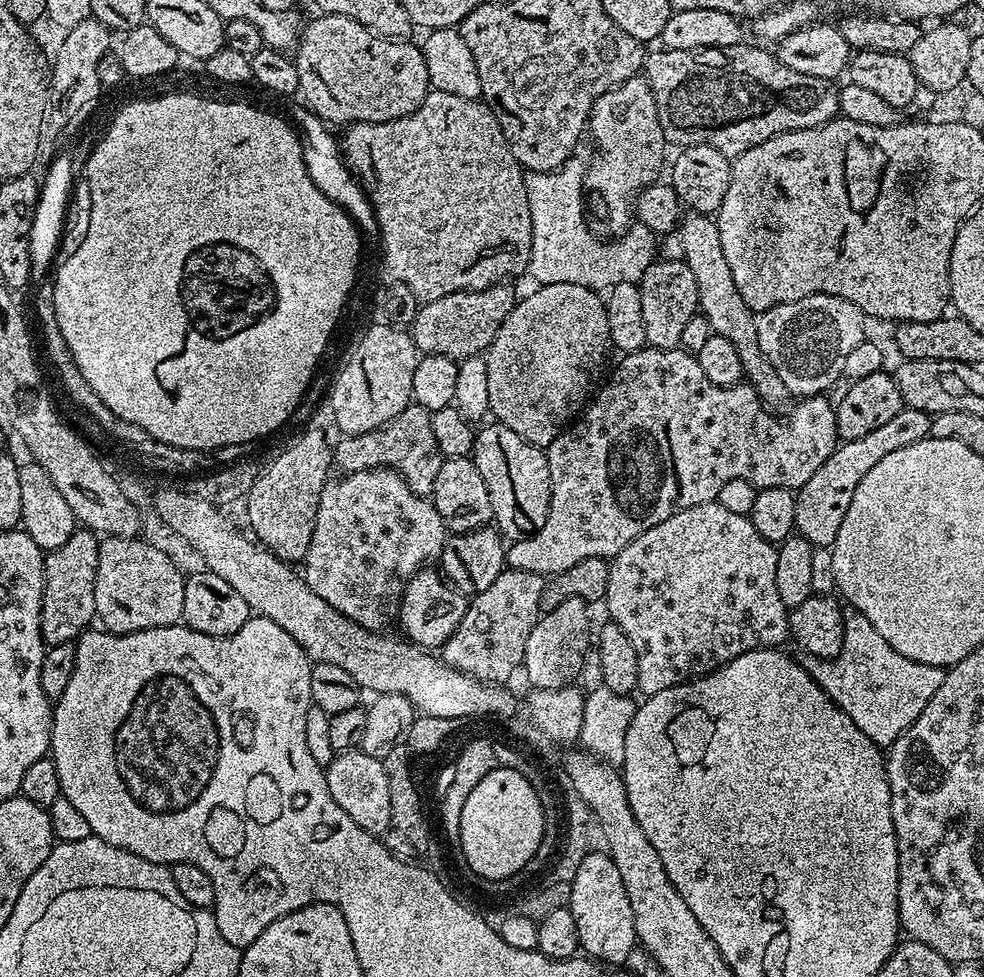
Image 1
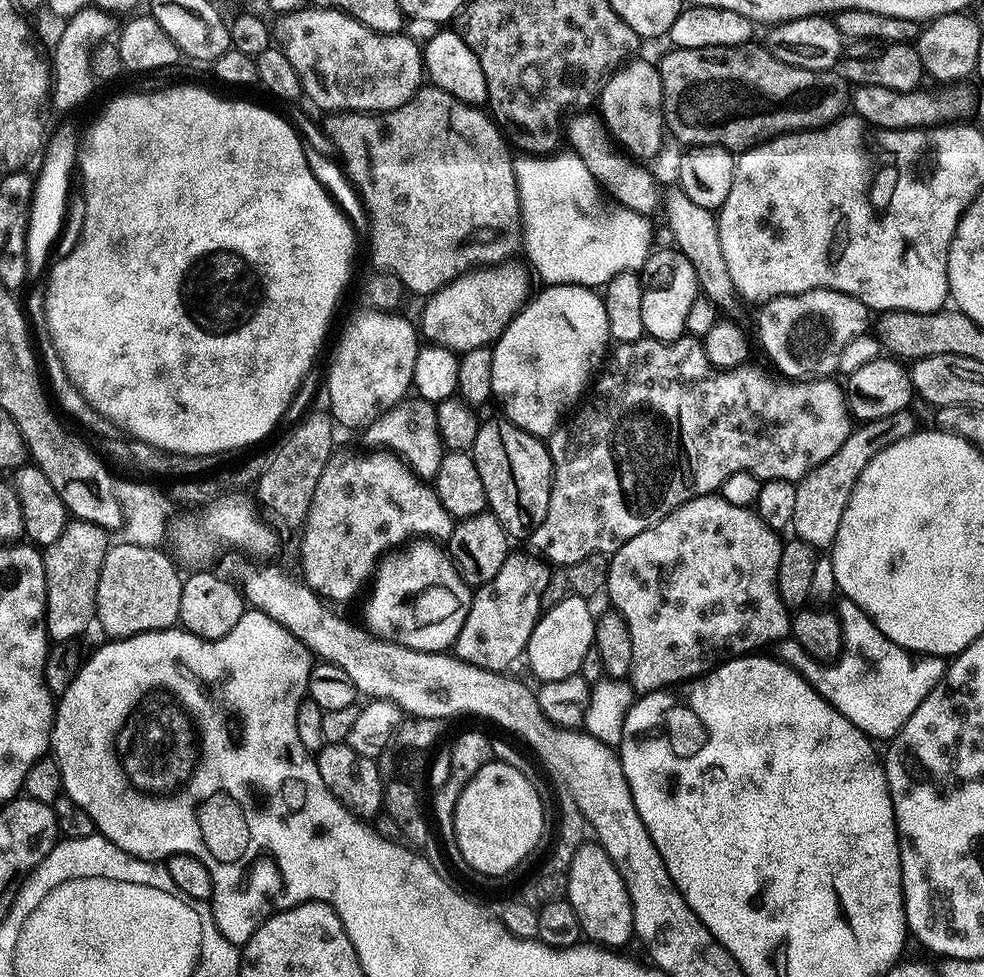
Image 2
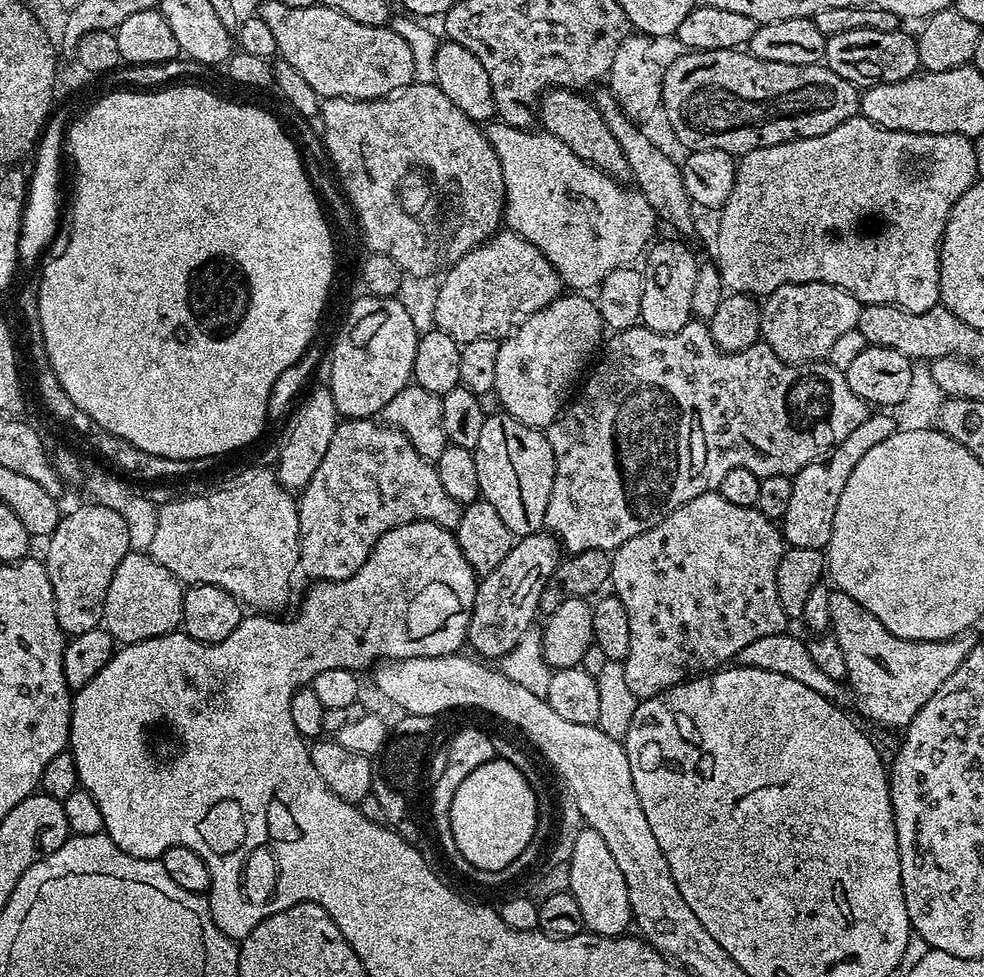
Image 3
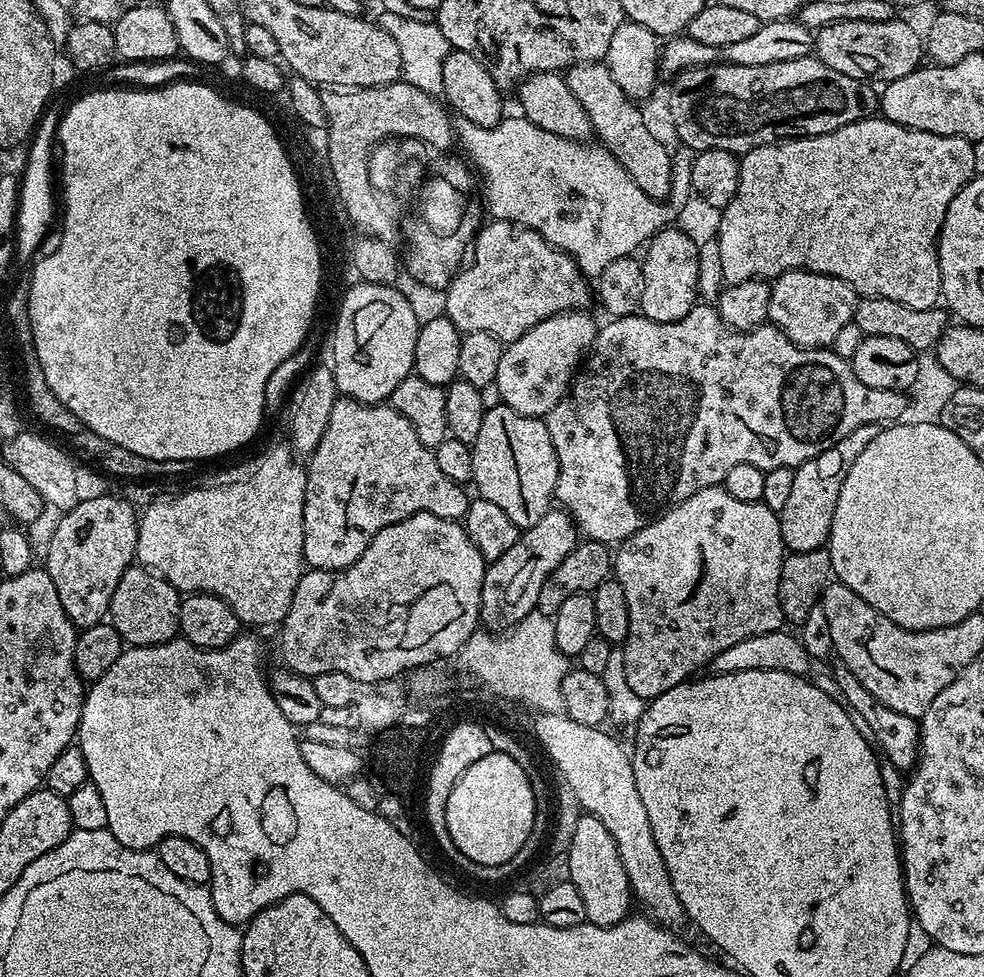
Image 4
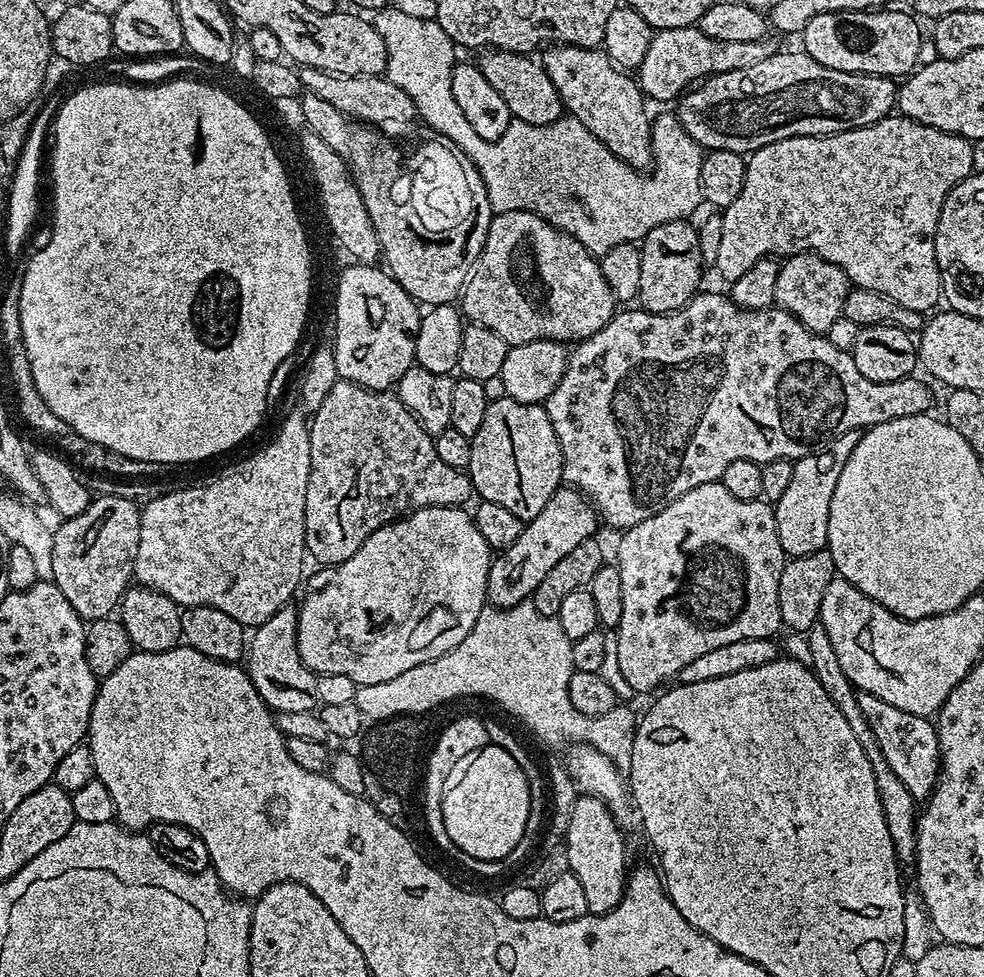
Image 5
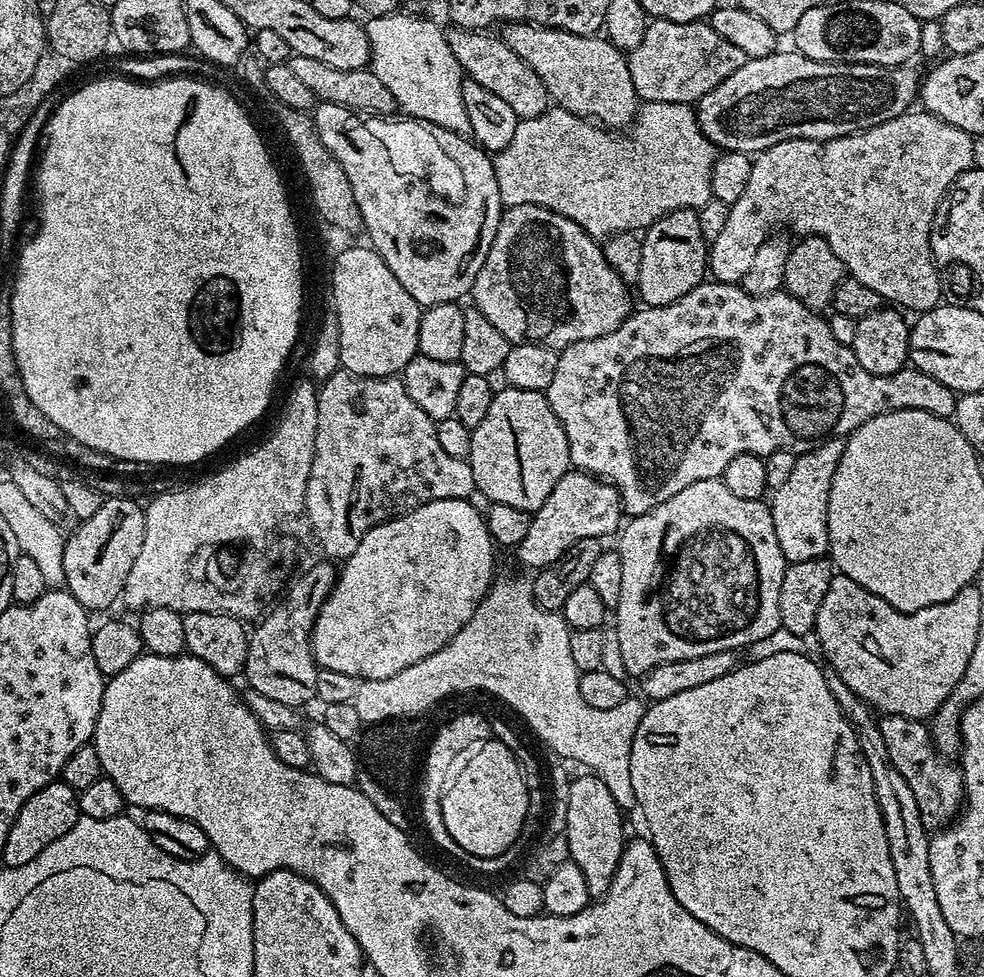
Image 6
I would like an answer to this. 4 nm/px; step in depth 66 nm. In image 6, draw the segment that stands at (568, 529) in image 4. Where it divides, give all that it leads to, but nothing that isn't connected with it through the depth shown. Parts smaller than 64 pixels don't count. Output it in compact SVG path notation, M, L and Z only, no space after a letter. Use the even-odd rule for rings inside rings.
M570 470L558 478L554 490L550 490L550 498L542 502L537 512L531 513L530 530L526 538L516 545L514 555L531 570L546 568L557 560L563 560L580 541L596 540L612 531L615 533L622 524L620 516L620 492L615 484L589 472Z

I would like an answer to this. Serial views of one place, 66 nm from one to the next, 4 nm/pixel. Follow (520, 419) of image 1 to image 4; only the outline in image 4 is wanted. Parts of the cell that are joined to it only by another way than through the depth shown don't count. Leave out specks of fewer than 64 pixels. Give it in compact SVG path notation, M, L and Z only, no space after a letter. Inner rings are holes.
M561 314L544 320L541 324L535 324L526 334L522 334L522 338L505 347L502 362L498 362L498 374L494 385L495 391L500 391L499 399L518 410L518 414L537 418L547 417L548 412L554 410L554 406L558 406L561 398L568 393L574 373L581 367L586 353L595 342L597 331L598 324L587 320L584 314Z

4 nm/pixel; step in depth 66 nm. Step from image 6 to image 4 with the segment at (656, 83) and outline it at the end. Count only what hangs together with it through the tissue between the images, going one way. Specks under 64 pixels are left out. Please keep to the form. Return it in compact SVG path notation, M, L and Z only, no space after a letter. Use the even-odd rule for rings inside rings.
M785 18L761 23L759 30L751 38L734 42L734 46L726 46L721 49L705 46L703 42L694 42L694 38L690 38L686 34L677 35L663 45L658 68L661 73L679 74L688 68L701 68L703 64L714 64L719 60L738 66L766 66L770 62L786 62L794 58L811 56L813 52L813 29L802 26L799 19Z

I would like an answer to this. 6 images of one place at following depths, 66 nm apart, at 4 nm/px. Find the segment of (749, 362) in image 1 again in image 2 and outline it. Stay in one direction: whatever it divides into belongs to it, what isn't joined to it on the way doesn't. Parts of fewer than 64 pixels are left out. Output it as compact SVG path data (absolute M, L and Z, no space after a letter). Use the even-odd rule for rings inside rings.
M672 186L668 198L666 194L662 212L663 208L668 232L672 235L671 243L679 252L686 254L686 258L690 258L690 266L694 266L696 271L699 291L720 310L737 303L736 287L730 279L730 272L726 270L726 260L722 258L722 242L718 242L718 226L713 209L694 206L694 202L690 202L690 198L686 198L686 194L678 186Z

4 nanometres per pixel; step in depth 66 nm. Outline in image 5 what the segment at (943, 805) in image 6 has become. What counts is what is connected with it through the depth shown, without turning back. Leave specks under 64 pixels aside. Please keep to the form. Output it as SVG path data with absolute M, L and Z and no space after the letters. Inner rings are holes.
M857 691L856 698L862 718L866 718L870 730L874 730L874 738L878 742L878 750L882 750L886 766L898 774L902 786L910 790L917 802L927 801L940 774L940 743L935 723L929 717L898 710L898 706L890 706L890 702L882 702L882 698L869 692Z

